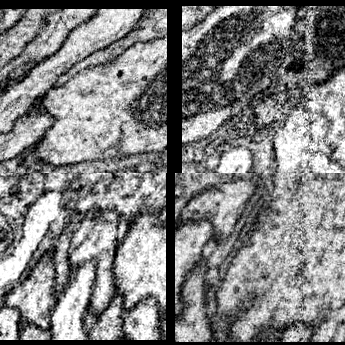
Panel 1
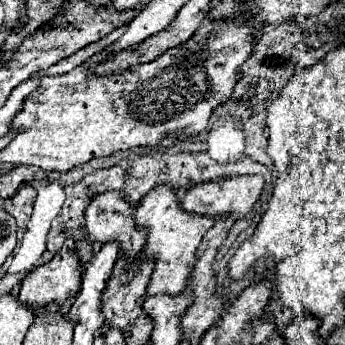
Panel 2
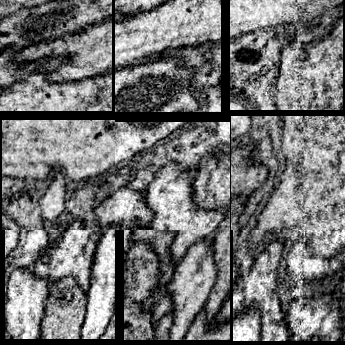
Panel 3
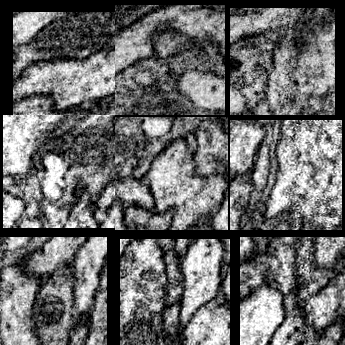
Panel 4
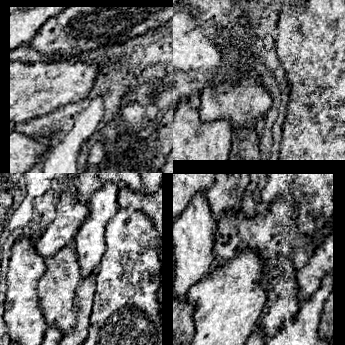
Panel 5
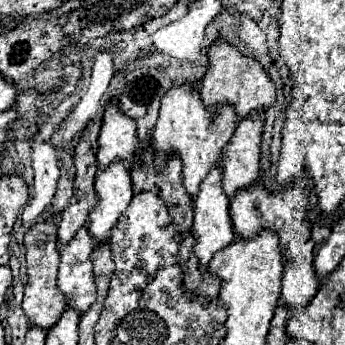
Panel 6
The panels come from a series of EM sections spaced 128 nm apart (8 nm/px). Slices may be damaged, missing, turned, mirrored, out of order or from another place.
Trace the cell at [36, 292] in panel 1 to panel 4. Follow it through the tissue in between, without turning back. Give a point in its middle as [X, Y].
[62, 249]

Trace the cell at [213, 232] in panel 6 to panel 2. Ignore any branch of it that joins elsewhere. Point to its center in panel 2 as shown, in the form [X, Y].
[163, 310]

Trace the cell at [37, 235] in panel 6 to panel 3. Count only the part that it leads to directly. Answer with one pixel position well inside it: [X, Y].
[27, 294]

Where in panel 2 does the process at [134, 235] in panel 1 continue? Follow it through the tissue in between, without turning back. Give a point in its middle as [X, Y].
[173, 238]

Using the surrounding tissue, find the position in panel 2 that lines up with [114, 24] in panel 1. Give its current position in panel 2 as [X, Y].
[120, 16]

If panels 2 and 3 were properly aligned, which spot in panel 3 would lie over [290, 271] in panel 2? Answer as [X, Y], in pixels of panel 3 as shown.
[292, 267]

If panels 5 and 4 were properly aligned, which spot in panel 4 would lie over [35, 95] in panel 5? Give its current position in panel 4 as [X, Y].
[38, 100]

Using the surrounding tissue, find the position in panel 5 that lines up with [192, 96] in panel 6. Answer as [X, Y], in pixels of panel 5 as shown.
[191, 83]

